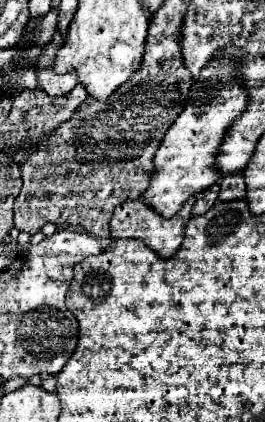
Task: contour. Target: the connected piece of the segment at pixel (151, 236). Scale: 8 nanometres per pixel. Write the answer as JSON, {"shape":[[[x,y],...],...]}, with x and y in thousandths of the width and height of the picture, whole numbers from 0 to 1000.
{"shape":[[[521,467],[521,472],[483,472],[475,481],[445,486],[430,495],[430,509],[415,519],[415,562],[423,566],[528,566],[551,576],[551,585],[566,585],[589,604],[604,604],[611,614],[642,614],[672,585],[687,581],[687,557],[694,557],[694,538],[717,519],[717,500],[725,500],[725,486],[732,486],[732,472],[709,472],[694,481],[694,491],[672,500],[664,514],[649,519],[611,519],[596,514],[574,495],[558,495],[558,486]]]}

